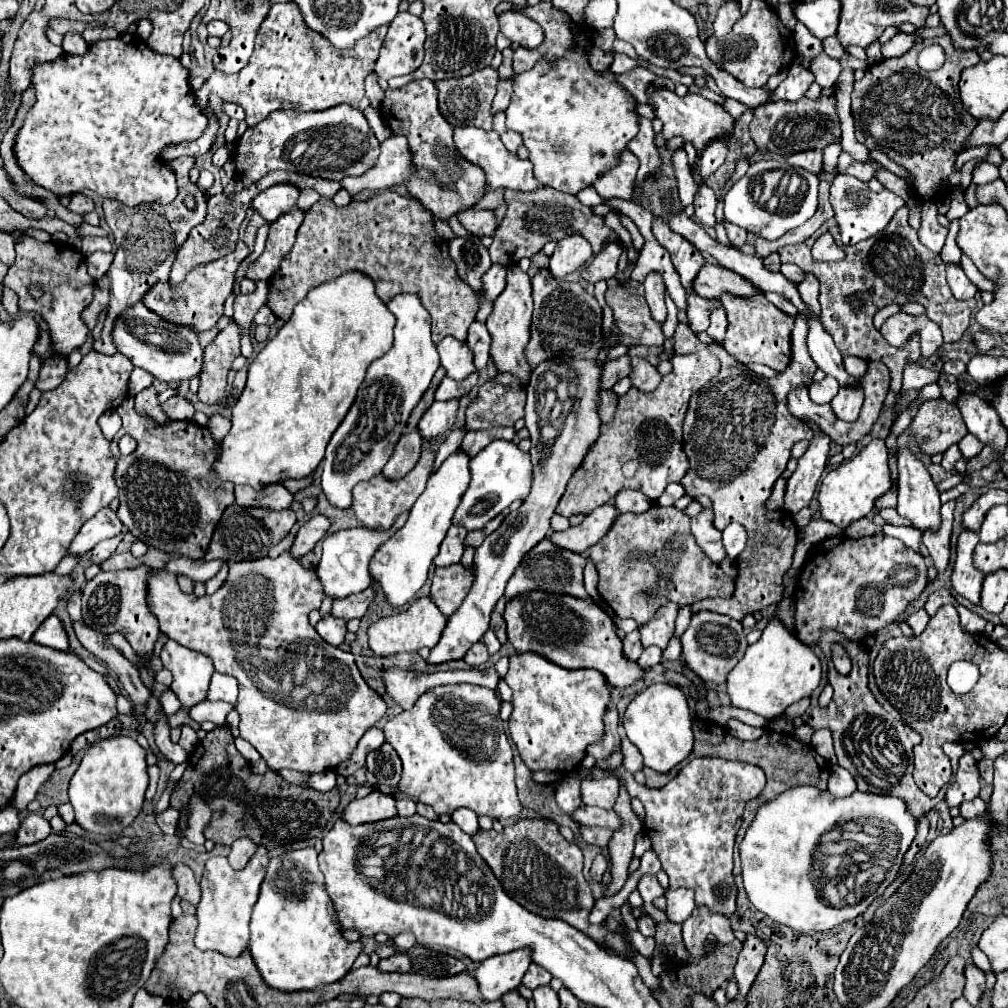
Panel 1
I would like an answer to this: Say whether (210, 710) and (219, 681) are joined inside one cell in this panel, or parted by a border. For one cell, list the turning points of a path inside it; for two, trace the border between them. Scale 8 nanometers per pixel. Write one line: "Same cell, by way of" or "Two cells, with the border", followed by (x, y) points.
Two cells, with the border (207, 698), (209, 701), (224, 701), (234, 706)

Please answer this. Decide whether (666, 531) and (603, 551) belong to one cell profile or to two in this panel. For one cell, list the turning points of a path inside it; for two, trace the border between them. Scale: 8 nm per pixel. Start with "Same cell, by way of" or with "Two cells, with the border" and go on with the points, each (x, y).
Same cell, by way of (635, 541)

